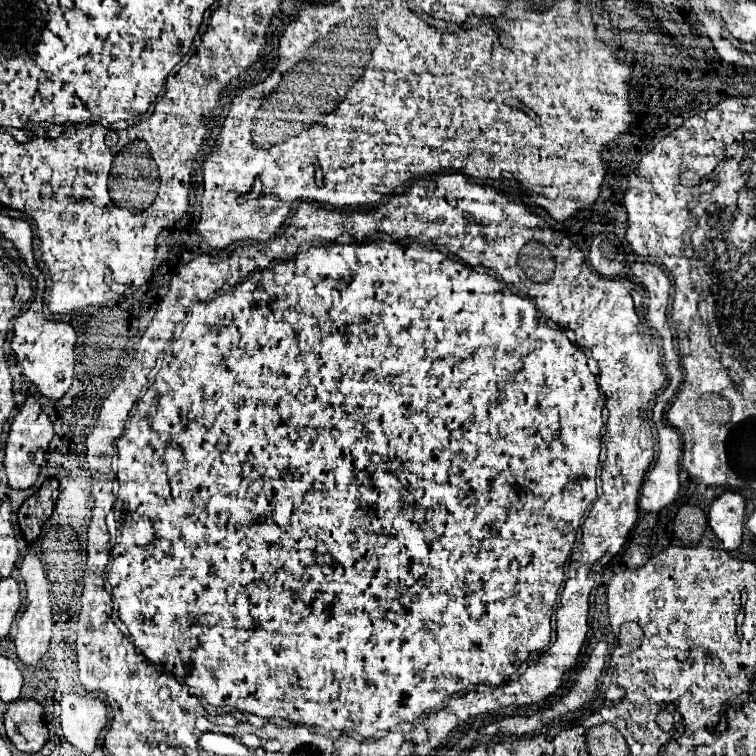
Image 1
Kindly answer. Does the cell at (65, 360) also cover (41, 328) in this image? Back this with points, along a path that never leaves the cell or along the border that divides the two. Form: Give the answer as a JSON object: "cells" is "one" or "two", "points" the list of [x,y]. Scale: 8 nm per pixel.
{"cells":"one","points":[[58,357],[46,337]]}

